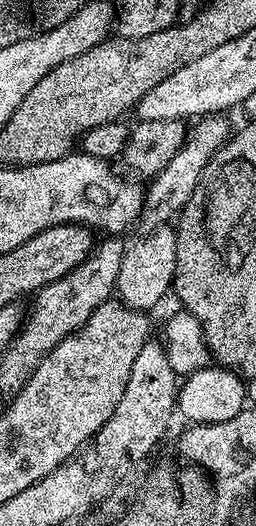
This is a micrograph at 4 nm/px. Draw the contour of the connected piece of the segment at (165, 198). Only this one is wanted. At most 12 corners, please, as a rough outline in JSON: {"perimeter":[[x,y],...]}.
{"perimeter":[[220,114],[197,119],[144,194],[145,229],[175,221],[230,139]]}

